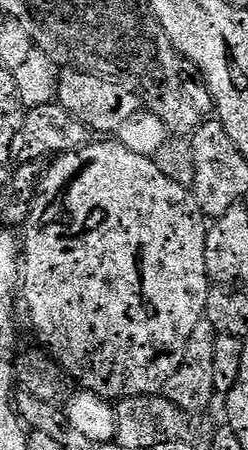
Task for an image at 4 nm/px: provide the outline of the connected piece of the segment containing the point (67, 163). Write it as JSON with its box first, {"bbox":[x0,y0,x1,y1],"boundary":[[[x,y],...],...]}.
{"bbox":[23,141,211,401],"boundary":[[[90,141],[78,151],[67,151],[56,156],[49,165],[46,171],[44,168],[31,196],[33,204],[29,207],[29,220],[25,223],[25,239],[23,235],[23,295],[25,291],[25,307],[37,330],[37,339],[41,342],[38,344],[53,356],[72,382],[74,379],[84,390],[94,391],[104,399],[120,401],[130,399],[132,395],[164,392],[169,375],[176,371],[185,358],[185,346],[189,343],[191,333],[195,333],[195,325],[199,325],[205,314],[205,302],[211,290],[205,260],[207,216],[201,212],[201,206],[197,204],[192,190],[171,181],[171,177],[159,169],[156,158],[131,153],[127,145],[116,141]]]}

